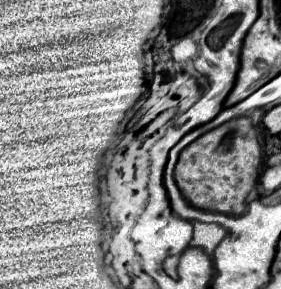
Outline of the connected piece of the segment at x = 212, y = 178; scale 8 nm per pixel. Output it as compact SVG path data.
M236 117L190 143L178 157L174 179L182 197L192 207L224 215L242 215L246 209L246 197L258 181L260 165L262 149L258 145L256 131L248 117Z

